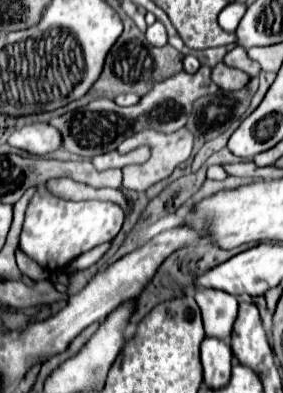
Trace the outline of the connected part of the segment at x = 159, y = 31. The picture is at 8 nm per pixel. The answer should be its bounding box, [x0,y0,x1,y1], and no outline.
[147,21,167,47]

